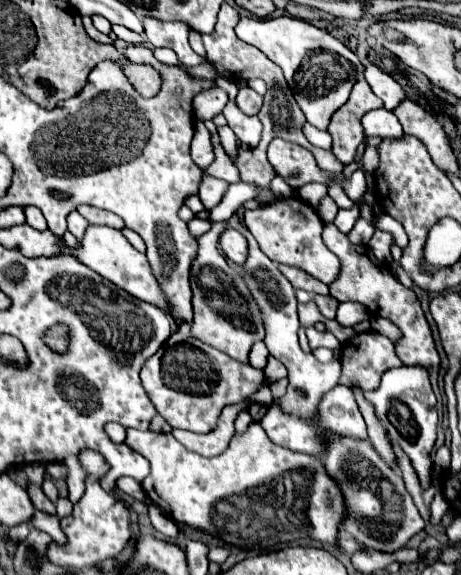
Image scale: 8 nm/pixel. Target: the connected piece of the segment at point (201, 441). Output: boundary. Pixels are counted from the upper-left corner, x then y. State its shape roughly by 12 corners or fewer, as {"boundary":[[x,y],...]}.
{"boundary":[[251,402],[223,408],[209,434],[173,430],[173,436],[205,458],[219,456],[235,434],[235,416]]}

